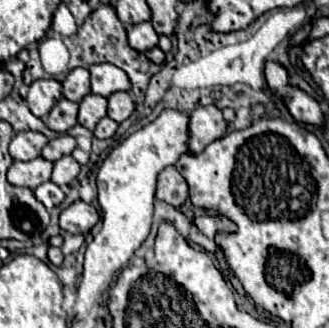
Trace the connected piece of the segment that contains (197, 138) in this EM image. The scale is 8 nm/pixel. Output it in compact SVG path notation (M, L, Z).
M215 105L199 107L191 113L191 139L189 151L201 153L211 141L223 137L227 133L227 121L221 115L221 109Z

